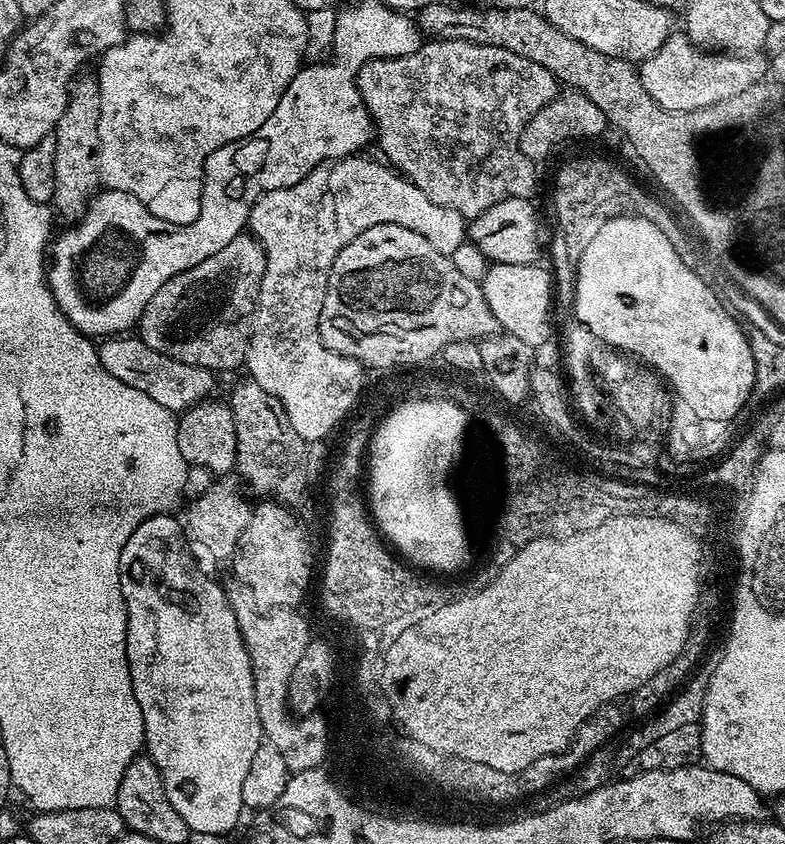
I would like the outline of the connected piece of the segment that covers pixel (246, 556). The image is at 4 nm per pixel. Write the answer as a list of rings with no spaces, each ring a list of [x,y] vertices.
[[[260,503],[264,504],[252,508],[249,525],[242,531],[230,559],[232,572],[248,587],[247,595],[257,605],[268,610],[292,608],[307,594],[308,583],[312,580],[312,544],[308,541],[307,530],[285,505]]]

